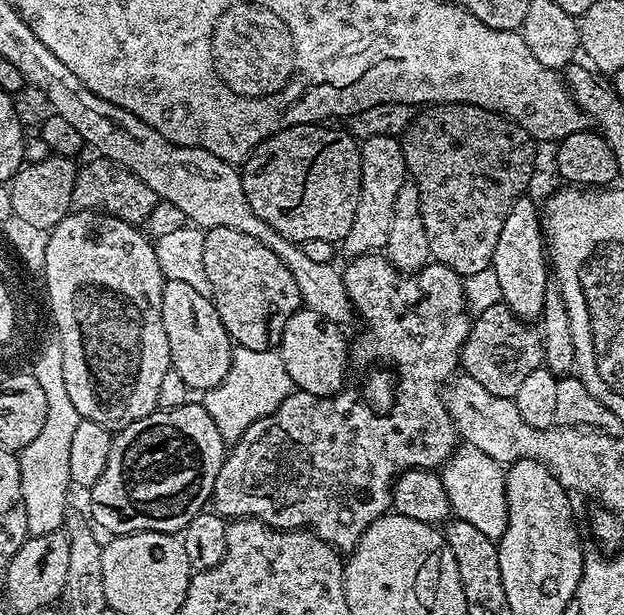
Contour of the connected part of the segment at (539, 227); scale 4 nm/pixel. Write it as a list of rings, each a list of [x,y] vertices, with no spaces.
[[[529,197],[516,199],[511,205],[507,213],[507,221],[503,221],[503,229],[499,233],[499,242],[495,245],[491,270],[495,273],[495,277],[499,277],[501,302],[508,305],[511,313],[515,313],[520,319],[526,321],[540,320],[545,294],[551,285],[551,267],[547,262],[547,243],[543,238],[543,221],[539,216],[539,207],[538,204],[536,207]]]

